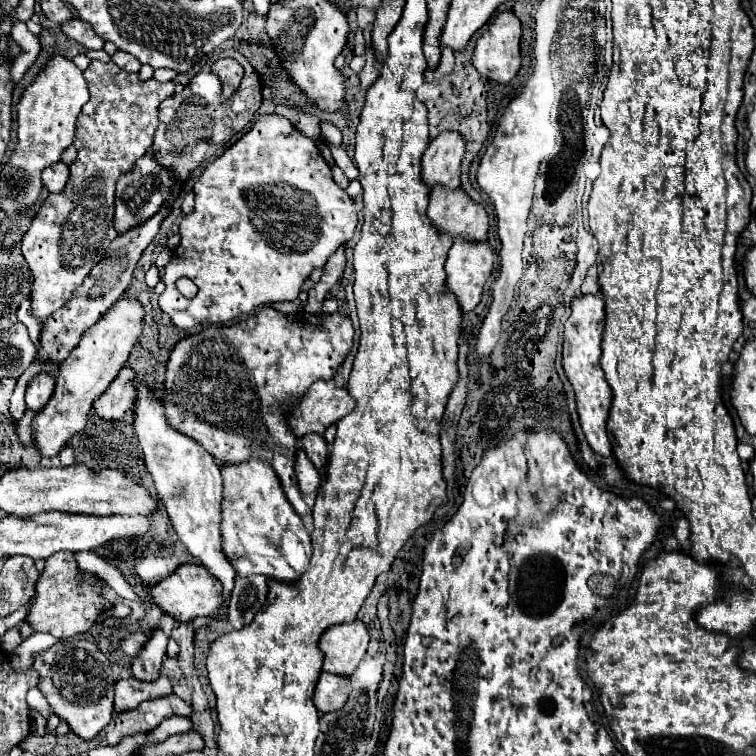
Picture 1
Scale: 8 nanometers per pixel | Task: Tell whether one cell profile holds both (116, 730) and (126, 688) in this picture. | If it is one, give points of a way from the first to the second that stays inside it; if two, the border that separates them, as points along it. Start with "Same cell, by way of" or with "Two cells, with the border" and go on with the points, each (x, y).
Two cells, with the border (115, 713), (135, 709), (141, 703), (172, 694)

